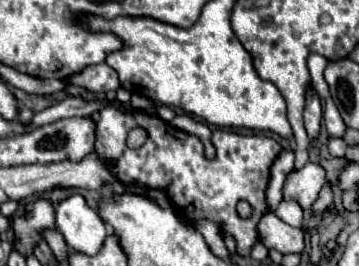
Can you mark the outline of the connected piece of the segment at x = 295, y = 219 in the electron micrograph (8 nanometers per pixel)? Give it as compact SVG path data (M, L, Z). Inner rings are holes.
M282 200L280 206L278 206L278 210L276 210L276 216L278 216L282 222L286 222L286 224L290 224L290 226L294 226L294 228L302 228L304 210L302 210L294 200L290 200L290 202Z

